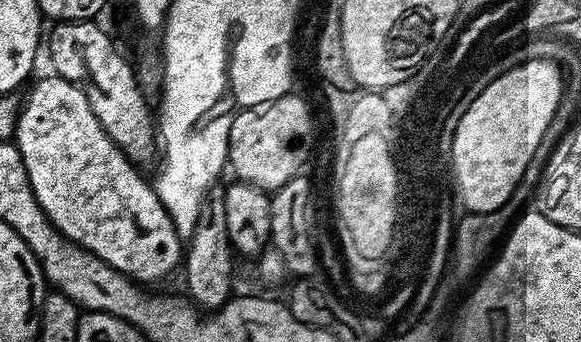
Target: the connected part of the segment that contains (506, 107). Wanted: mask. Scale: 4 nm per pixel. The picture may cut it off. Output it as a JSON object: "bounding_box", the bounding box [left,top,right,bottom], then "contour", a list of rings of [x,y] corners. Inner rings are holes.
{"bounding_box":[451,59,563,214],"contour":[[[548,59],[520,63],[488,84],[464,112],[451,144],[452,182],[470,212],[487,214],[512,196],[561,102],[563,71]]]}

